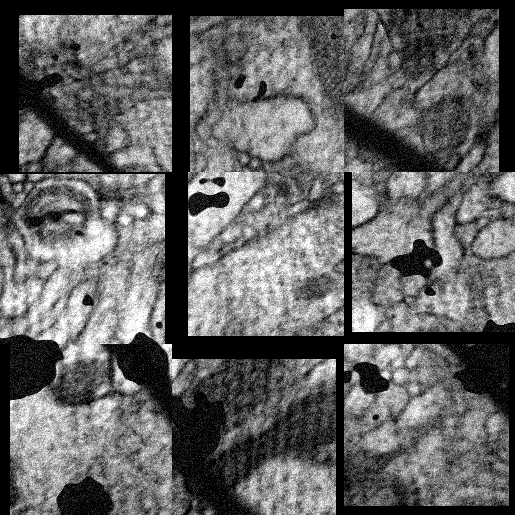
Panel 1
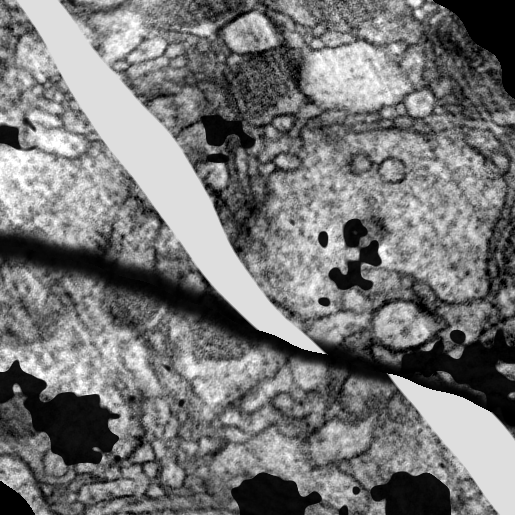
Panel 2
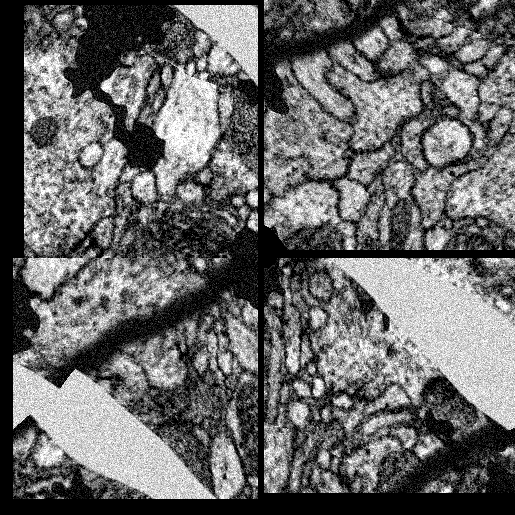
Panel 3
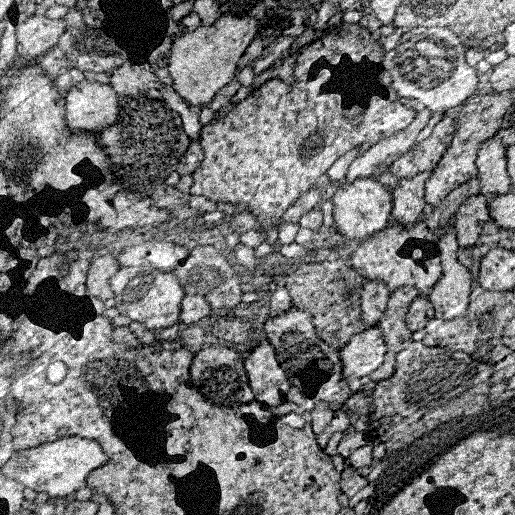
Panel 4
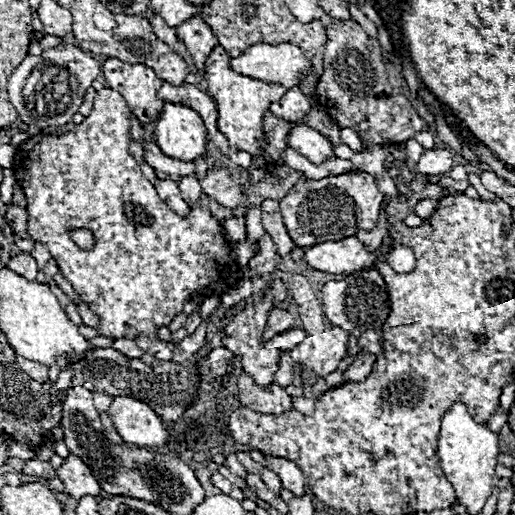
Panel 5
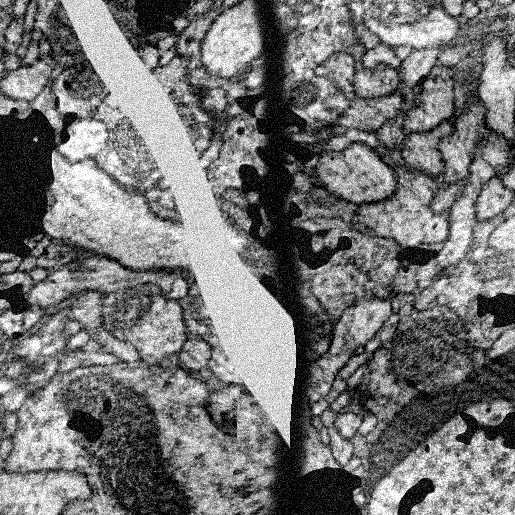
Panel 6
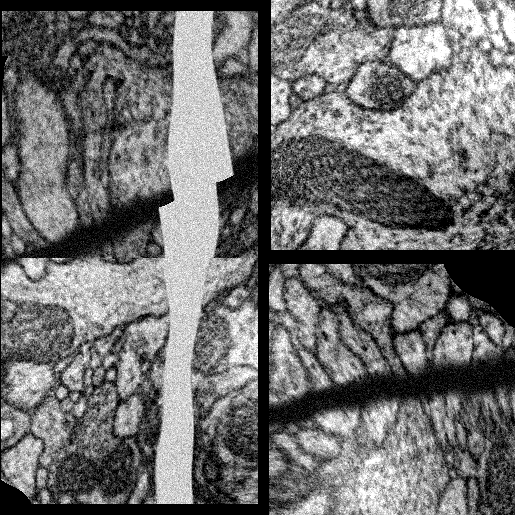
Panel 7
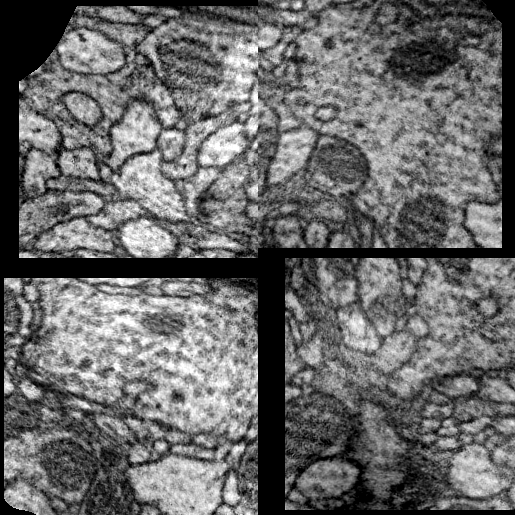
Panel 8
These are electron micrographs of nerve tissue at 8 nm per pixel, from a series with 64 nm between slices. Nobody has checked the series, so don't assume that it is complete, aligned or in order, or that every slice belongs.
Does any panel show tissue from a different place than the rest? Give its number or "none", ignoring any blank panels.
none

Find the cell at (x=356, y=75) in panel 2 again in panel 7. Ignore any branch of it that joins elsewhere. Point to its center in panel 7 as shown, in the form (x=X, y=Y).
(x=50, y=207)

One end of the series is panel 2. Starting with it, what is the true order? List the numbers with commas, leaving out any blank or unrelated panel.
2, 3, 5, 8, 4, 1, 6, 7

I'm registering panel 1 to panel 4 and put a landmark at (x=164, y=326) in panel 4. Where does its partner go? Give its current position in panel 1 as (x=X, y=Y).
(x=30, y=163)

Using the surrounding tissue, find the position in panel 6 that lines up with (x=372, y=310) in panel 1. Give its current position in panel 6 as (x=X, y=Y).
(x=381, y=305)

